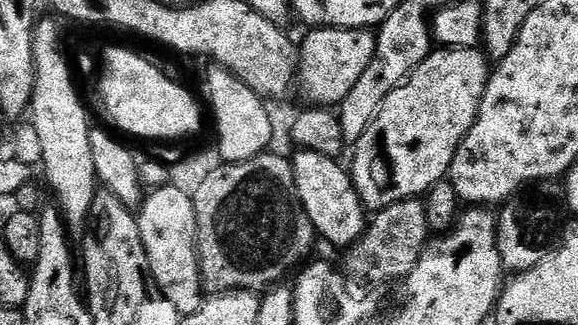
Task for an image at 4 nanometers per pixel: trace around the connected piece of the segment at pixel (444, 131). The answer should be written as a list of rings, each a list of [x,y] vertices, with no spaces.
[[[438,47],[426,56],[424,63],[420,63],[409,73],[402,85],[396,87],[392,95],[388,95],[388,99],[384,99],[368,131],[364,131],[364,135],[353,142],[354,158],[348,164],[350,177],[367,210],[377,211],[386,209],[397,201],[421,198],[437,181],[449,174],[452,159],[480,111],[491,72],[491,62],[479,48]]]

